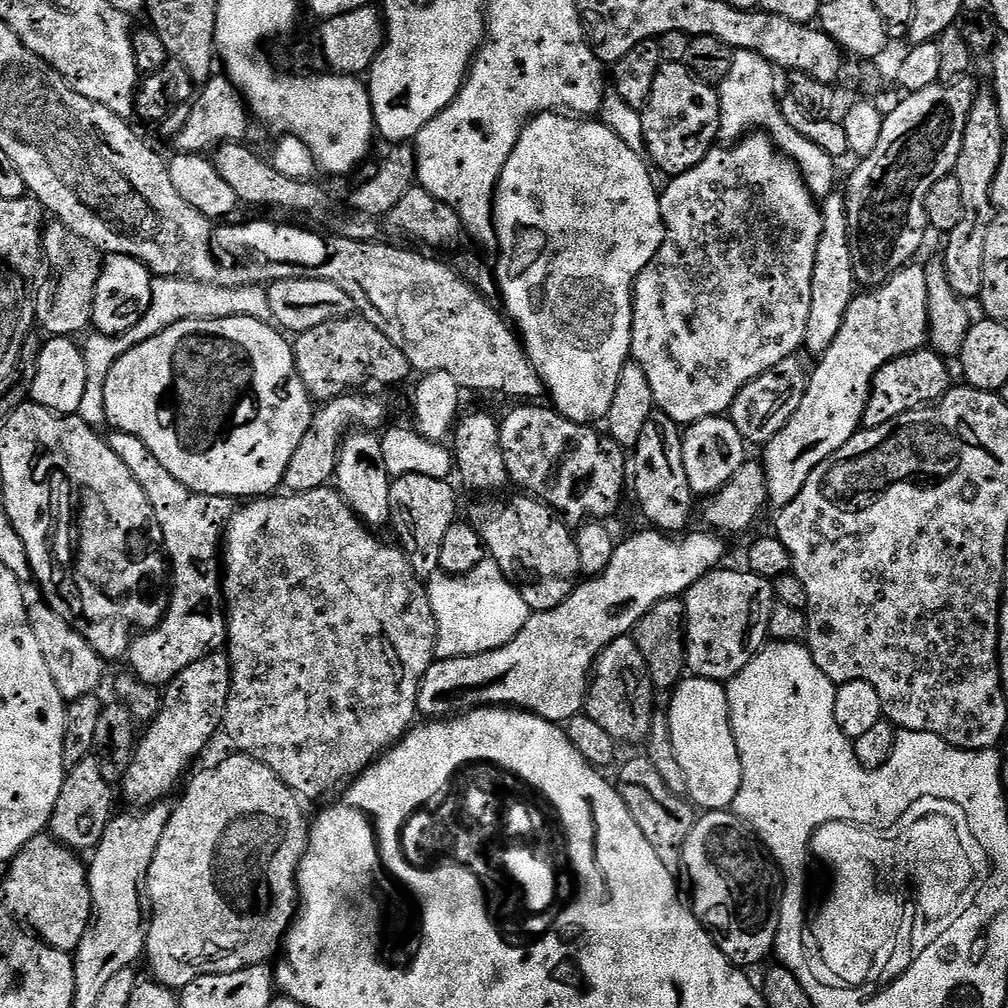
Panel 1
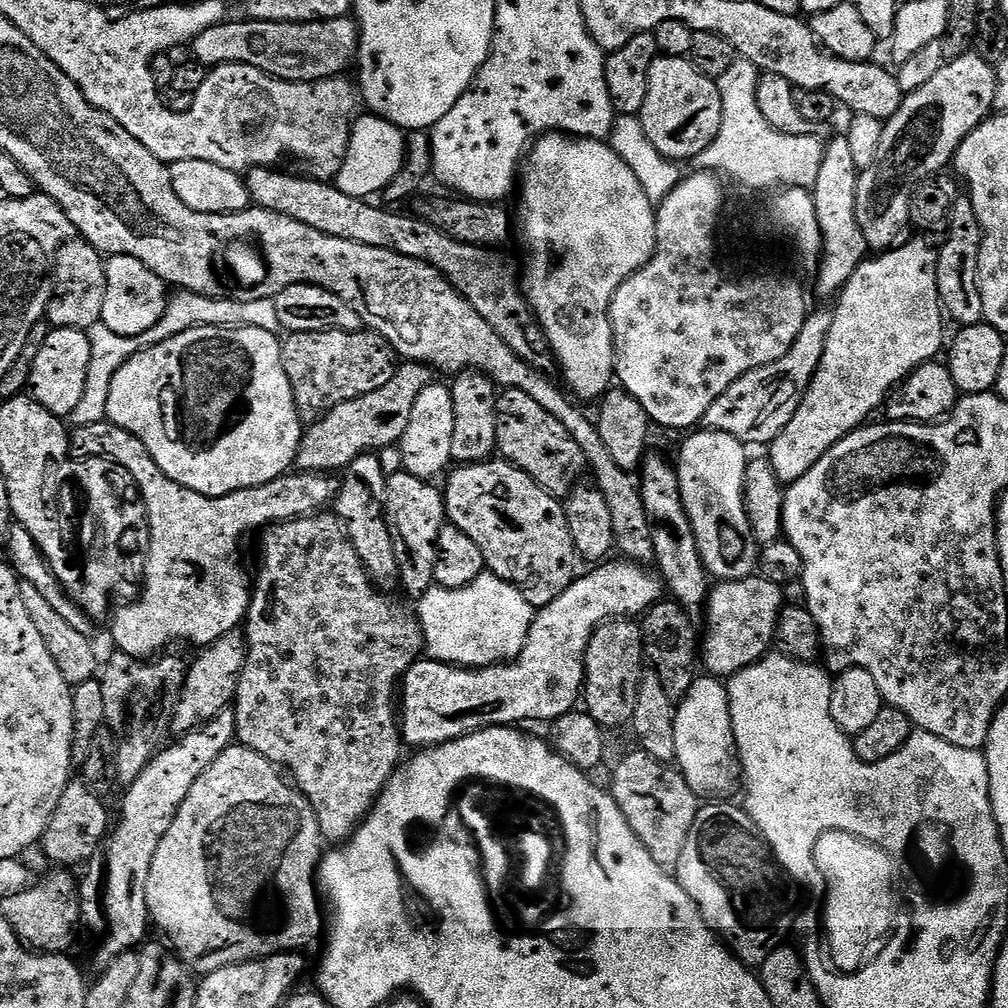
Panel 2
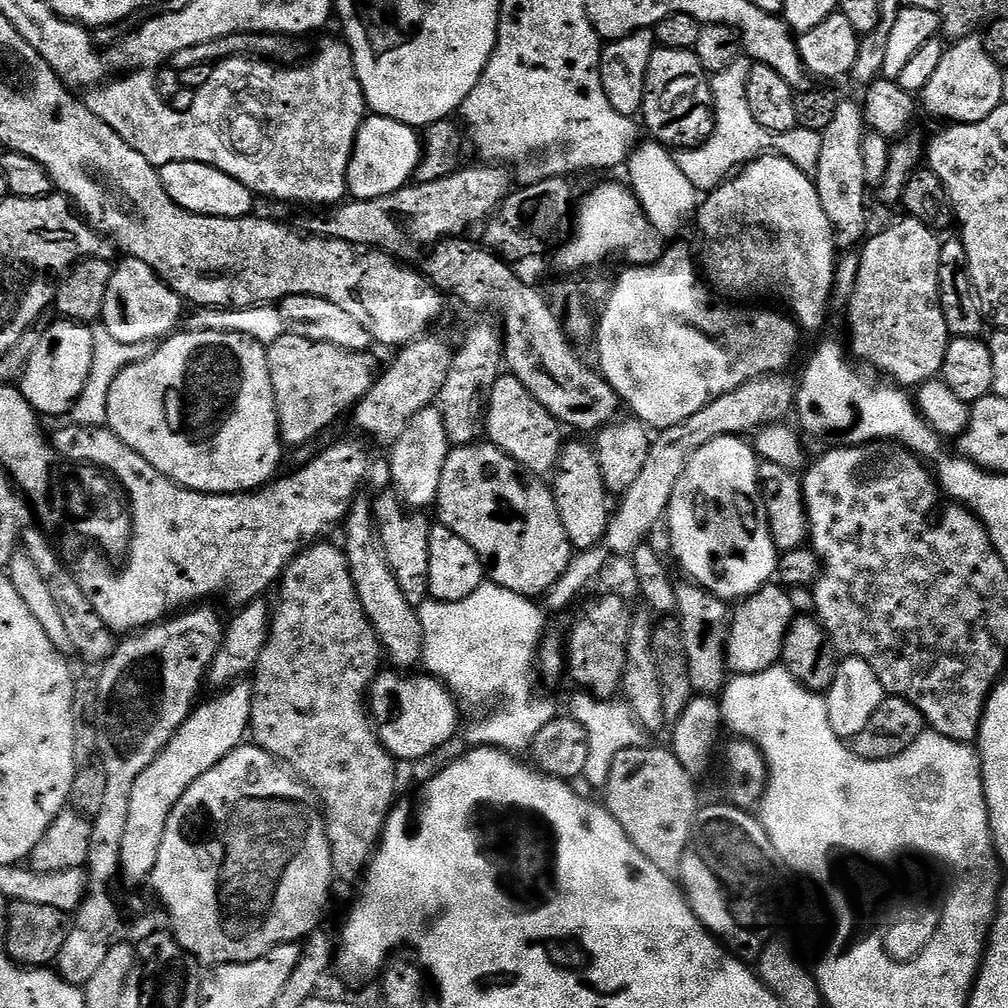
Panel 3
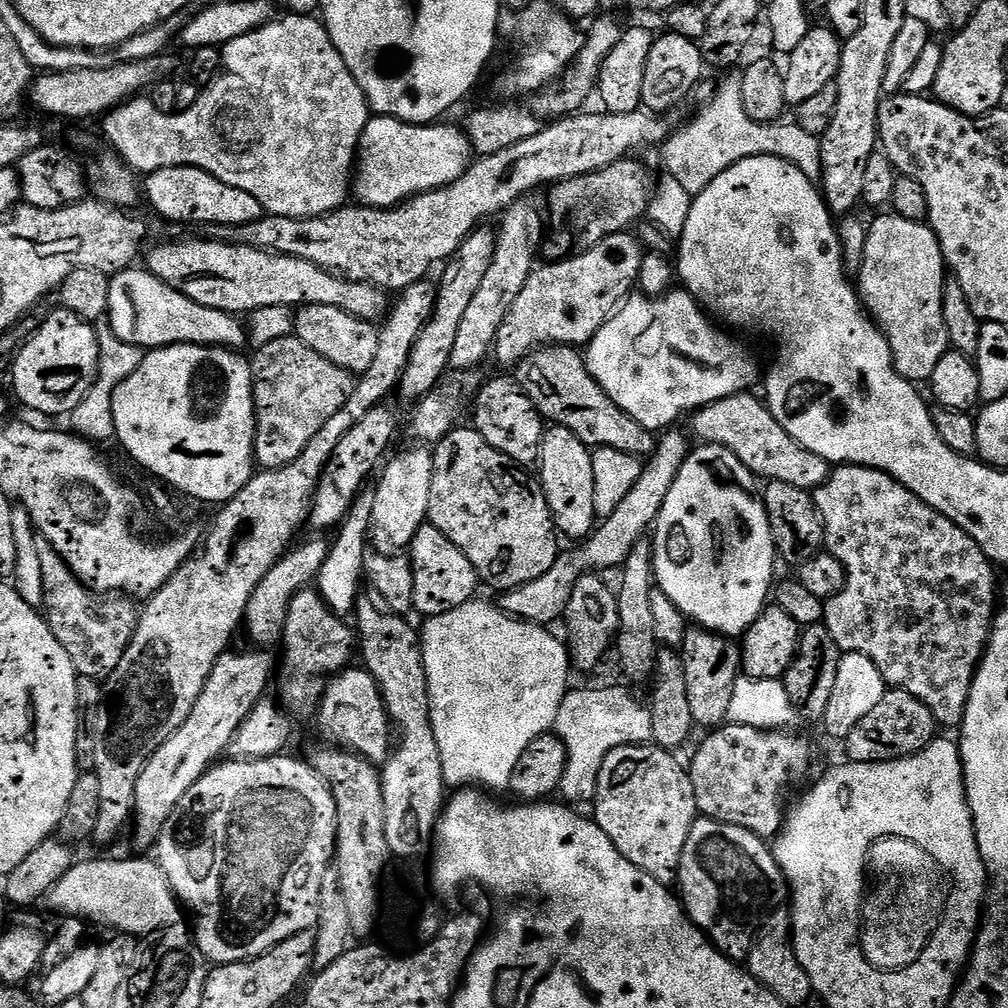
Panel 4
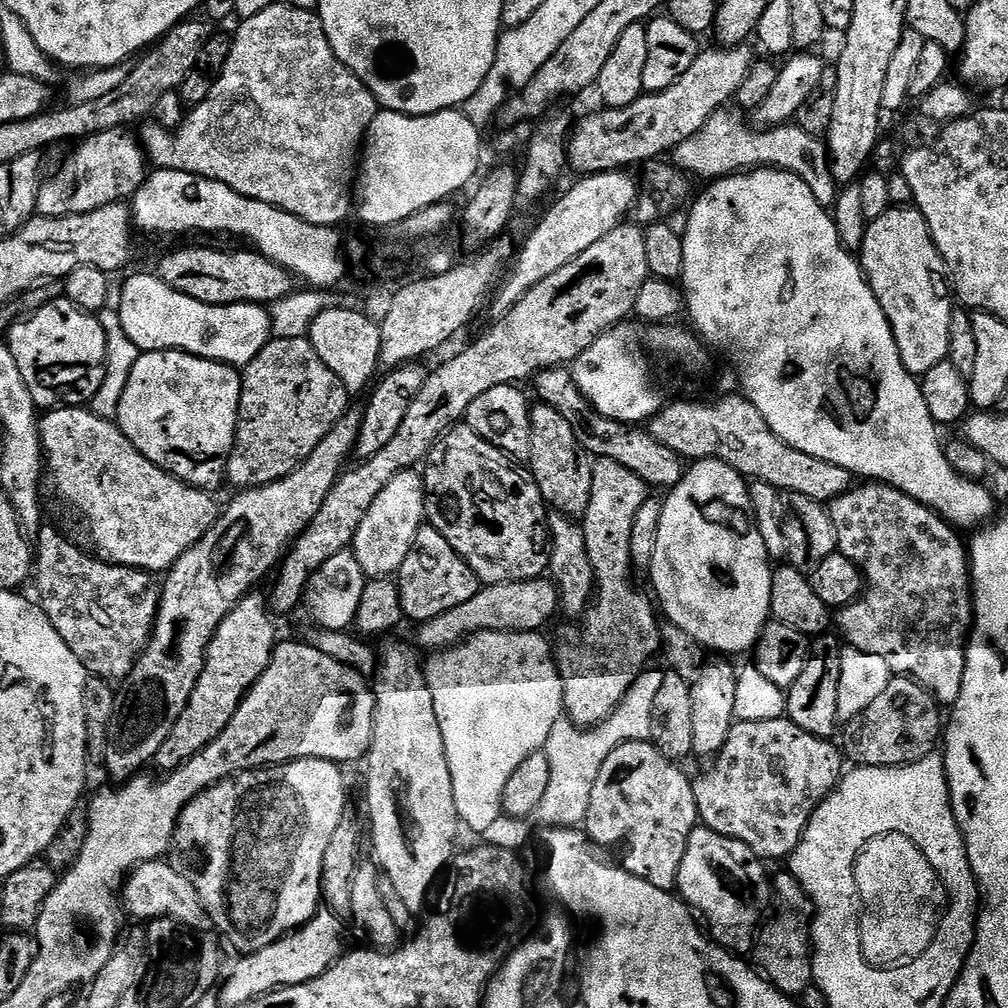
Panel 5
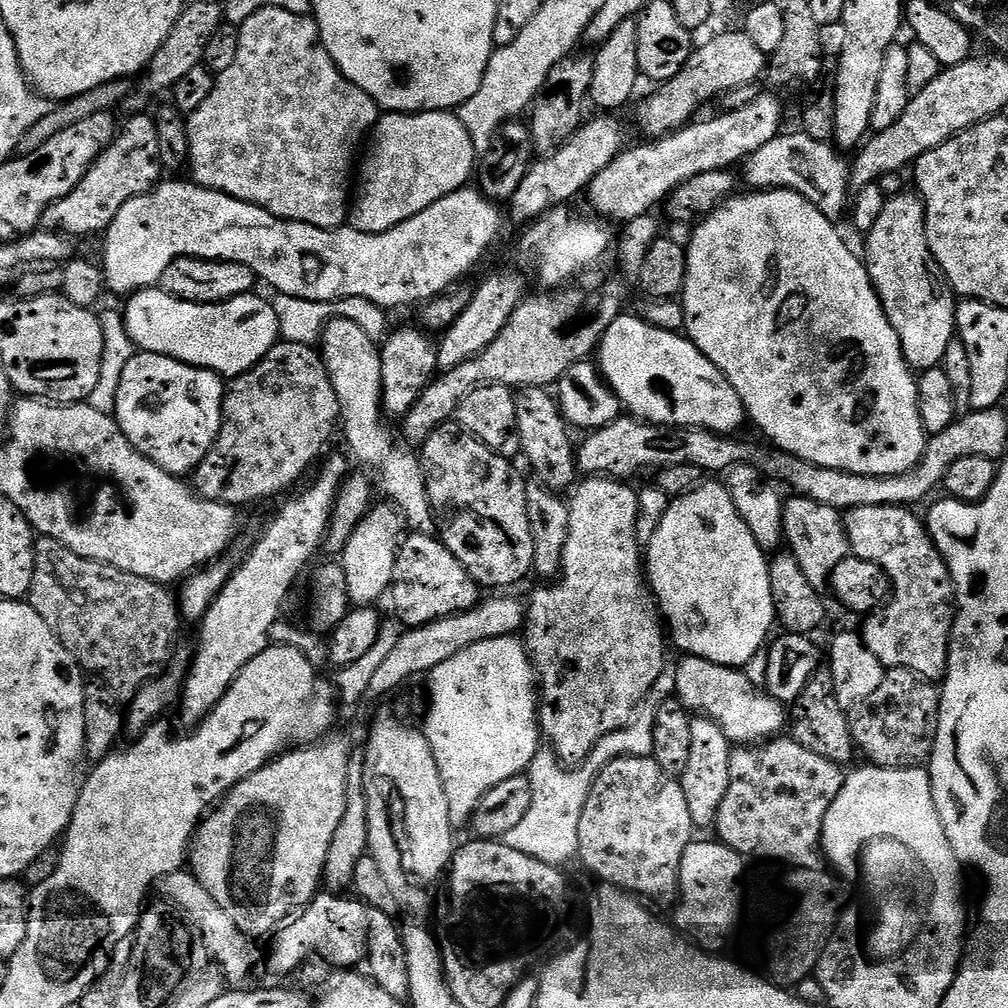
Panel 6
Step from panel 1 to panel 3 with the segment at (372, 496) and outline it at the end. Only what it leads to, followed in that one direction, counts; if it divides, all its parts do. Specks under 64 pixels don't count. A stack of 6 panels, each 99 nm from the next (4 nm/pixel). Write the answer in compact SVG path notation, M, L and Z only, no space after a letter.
M360 494L348 511L348 519L342 525L344 544L342 551L348 560L350 578L354 582L356 596L362 602L362 610L371 622L380 647L393 669L412 670L421 663L424 654L424 635L420 613L398 590L398 580L390 570L378 543L378 529L372 519L372 500Z

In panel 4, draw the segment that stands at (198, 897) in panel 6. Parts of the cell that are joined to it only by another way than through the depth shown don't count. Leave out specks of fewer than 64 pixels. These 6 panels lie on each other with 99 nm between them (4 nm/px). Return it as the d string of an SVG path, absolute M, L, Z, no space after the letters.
M136 858L140 860L84 860L73 863L62 878L48 891L46 904L49 904L59 915L64 918L83 918L85 921L97 920L100 924L109 924L116 928L117 933L137 938L147 938L153 932L162 928L173 928L181 923L182 905L177 900L166 874L161 870L155 859Z

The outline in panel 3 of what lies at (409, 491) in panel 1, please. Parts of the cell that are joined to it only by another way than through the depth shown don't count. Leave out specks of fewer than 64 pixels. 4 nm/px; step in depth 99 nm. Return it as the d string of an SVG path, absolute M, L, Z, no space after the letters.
M388 490L372 500L372 519L378 529L378 543L382 554L398 580L398 590L414 606L429 599L428 578L430 576L430 521L427 515L409 510L398 499L395 491Z

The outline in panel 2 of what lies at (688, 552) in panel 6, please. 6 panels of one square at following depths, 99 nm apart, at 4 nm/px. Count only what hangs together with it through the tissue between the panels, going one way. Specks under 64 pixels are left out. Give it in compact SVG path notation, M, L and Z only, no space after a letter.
M696 430L680 448L680 461L675 461L676 477L682 496L684 514L692 528L696 540L696 549L700 552L700 561L708 571L709 577L721 580L744 580L753 575L758 568L758 545L752 537L752 527L748 511L744 505L744 475L750 459L745 445L730 434Z

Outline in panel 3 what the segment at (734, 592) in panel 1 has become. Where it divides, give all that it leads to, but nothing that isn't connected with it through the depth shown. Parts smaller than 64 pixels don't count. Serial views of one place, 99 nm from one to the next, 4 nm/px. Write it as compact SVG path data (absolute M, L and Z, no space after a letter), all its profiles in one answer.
M769 582L758 589L753 596L739 601L730 616L728 626L729 673L737 676L758 674L781 663L780 655L786 638L786 630L790 630L790 622L798 613L790 604L787 591L779 583Z

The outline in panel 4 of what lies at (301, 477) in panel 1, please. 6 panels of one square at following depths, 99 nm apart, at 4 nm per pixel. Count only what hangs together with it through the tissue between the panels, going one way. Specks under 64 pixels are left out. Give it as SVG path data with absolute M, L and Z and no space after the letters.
M481 226L473 230L462 242L462 246L458 246L458 250L443 269L444 277L438 280L436 291L436 308L432 311L428 323L424 325L424 333L416 340L406 370L400 379L398 396L404 400L415 402L430 394L430 390L434 390L434 386L445 379L449 371L454 354L454 338L458 334L458 322L462 322L462 313L474 299L486 270L490 270L490 262L494 262L497 229L488 227Z

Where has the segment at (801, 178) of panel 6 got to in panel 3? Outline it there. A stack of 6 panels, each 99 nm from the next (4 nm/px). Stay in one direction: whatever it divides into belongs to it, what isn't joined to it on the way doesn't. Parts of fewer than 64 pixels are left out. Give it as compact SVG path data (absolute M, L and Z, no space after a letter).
M741 55L726 70L715 73L711 77L712 110L716 113L716 128L701 148L680 150L675 159L682 173L690 178L690 182L700 194L707 194L719 184L729 179L741 166L765 155L784 156L798 170L812 174L818 166L820 153L820 133L806 130L799 126L790 132L768 132L758 122L754 122L754 114L750 114L750 102L746 102L746 78L750 78L753 61Z

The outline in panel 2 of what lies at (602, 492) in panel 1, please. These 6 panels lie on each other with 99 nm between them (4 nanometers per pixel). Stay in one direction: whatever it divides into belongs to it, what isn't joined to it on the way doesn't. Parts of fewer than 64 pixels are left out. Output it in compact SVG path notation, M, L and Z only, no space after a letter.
M503 389L496 398L496 452L508 463L521 468L538 486L557 498L567 497L577 485L580 475L586 472L586 461L582 454L582 446L572 440L572 436L530 394L522 394L522 390Z

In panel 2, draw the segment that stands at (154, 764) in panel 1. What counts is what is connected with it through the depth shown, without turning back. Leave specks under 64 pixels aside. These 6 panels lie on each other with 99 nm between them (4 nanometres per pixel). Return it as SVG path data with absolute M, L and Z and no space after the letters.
M237 630L222 634L218 642L199 649L195 655L196 661L188 664L188 673L180 690L180 697L177 698L172 711L171 731L176 734L201 728L206 722L210 722L210 718L217 716L235 701L240 675L248 656L248 642L243 631Z

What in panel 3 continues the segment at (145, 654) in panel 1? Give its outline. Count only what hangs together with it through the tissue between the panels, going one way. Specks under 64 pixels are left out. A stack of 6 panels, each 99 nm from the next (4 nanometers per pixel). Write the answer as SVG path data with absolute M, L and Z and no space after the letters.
M67 427L58 429L53 436L51 433L50 443L56 449L57 457L76 466L106 470L122 489L132 514L132 543L120 573L116 573L107 564L109 561L96 550L78 553L76 561L70 564L72 577L82 594L86 594L94 614L106 622L113 634L135 634L181 610L211 601L208 600L211 596L225 596L236 610L245 608L251 600L261 599L264 591L283 577L289 562L305 546L331 537L328 535L343 525L368 476L367 450L356 440L340 440L325 452L318 453L298 472L290 476L281 475L259 490L239 494L195 492L180 487L169 476L150 466L138 450L130 450L130 446L126 446L126 442L122 442L111 428Z

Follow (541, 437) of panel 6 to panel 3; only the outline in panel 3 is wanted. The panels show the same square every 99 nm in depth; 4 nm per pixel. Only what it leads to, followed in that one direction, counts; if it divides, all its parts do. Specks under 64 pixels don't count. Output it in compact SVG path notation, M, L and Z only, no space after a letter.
M565 443L560 450L560 460L550 480L552 497L558 506L558 518L562 518L562 526L566 530L566 538L570 538L576 552L585 552L588 548L599 548L608 533L610 519L610 493L602 482L602 470L598 466L598 458L591 447L584 444Z

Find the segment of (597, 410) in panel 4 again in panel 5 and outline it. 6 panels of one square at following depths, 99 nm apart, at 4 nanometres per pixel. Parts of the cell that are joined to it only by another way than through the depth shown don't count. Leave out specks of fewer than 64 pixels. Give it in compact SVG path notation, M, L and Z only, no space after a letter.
M567 367L548 368L545 372L539 372L534 378L535 384L535 399L539 403L558 410L558 414L562 414L566 422L570 422L570 426L576 429L581 449L589 457L605 456L618 462L618 466L626 466L626 470L634 470L634 474L638 474L638 478L642 478L642 482L652 490L656 488L671 490L684 476L686 471L684 457L670 450L670 446L659 444L643 427L620 424L617 420L607 420L602 414L594 411L587 398L578 390L572 373Z

